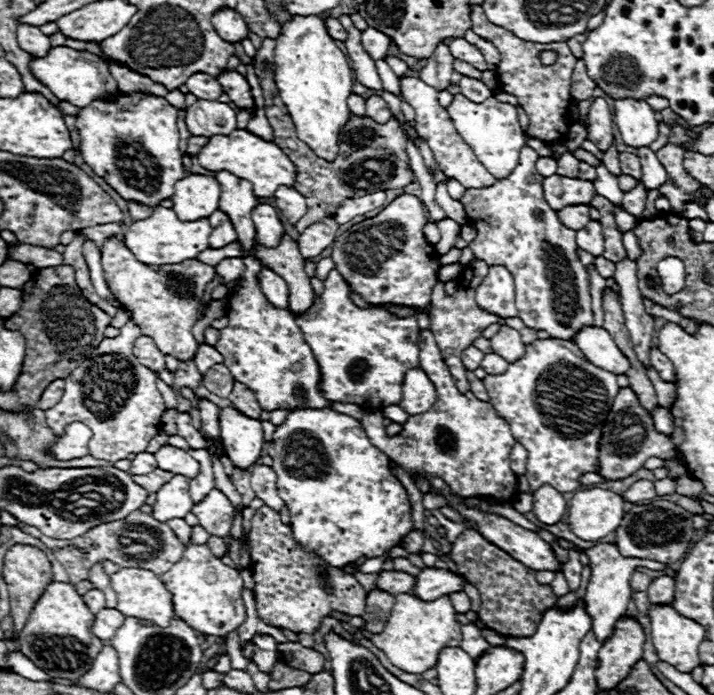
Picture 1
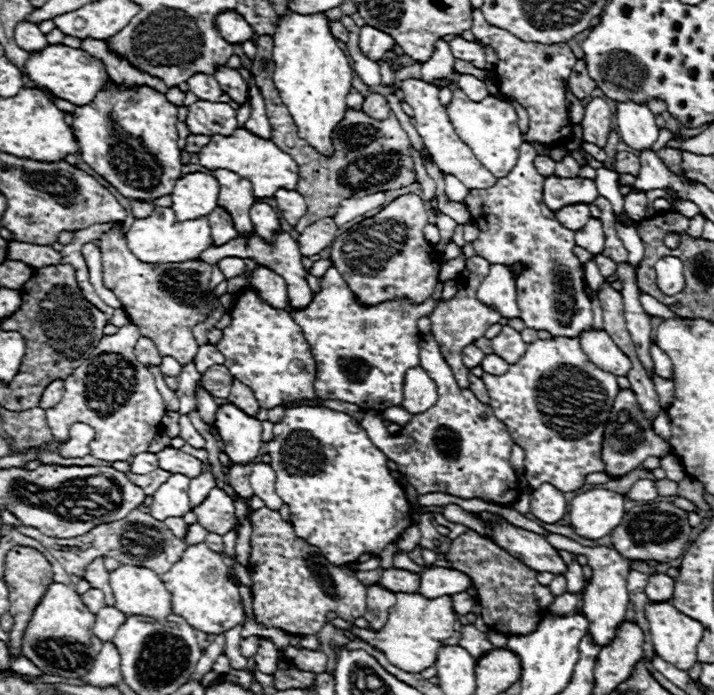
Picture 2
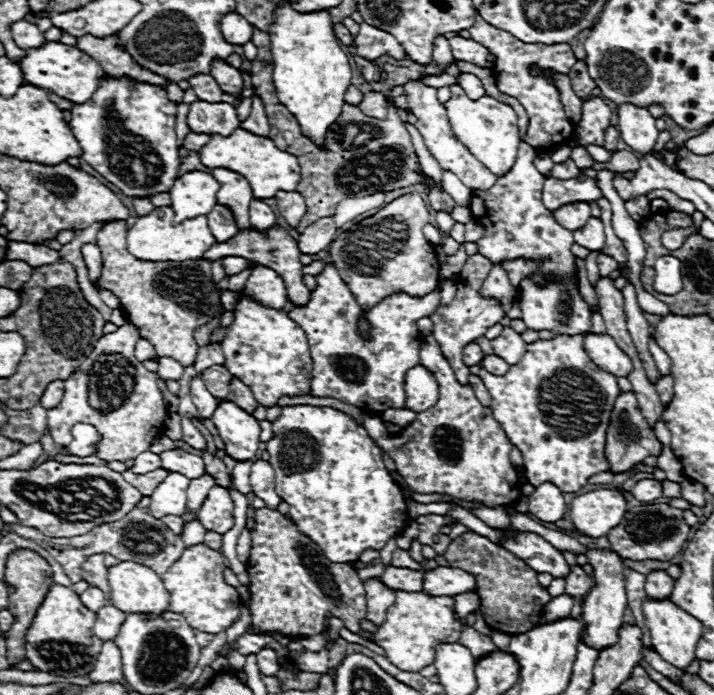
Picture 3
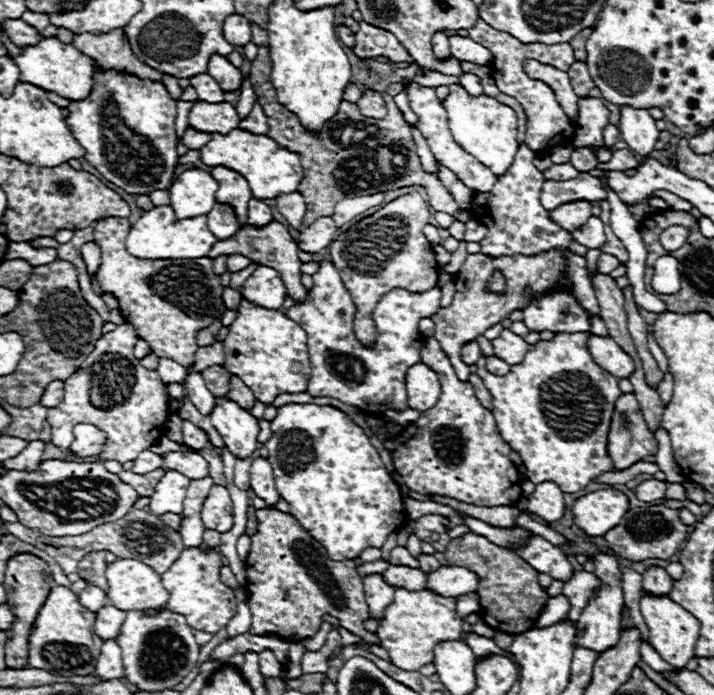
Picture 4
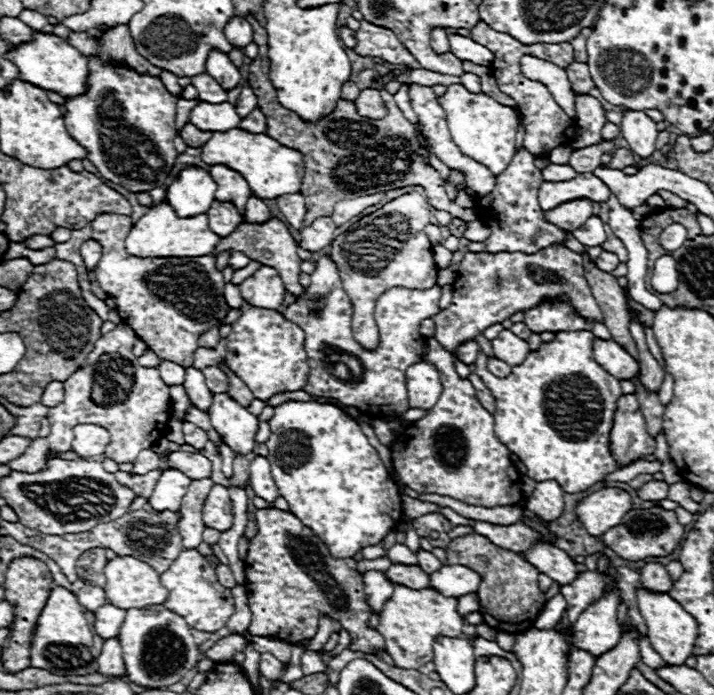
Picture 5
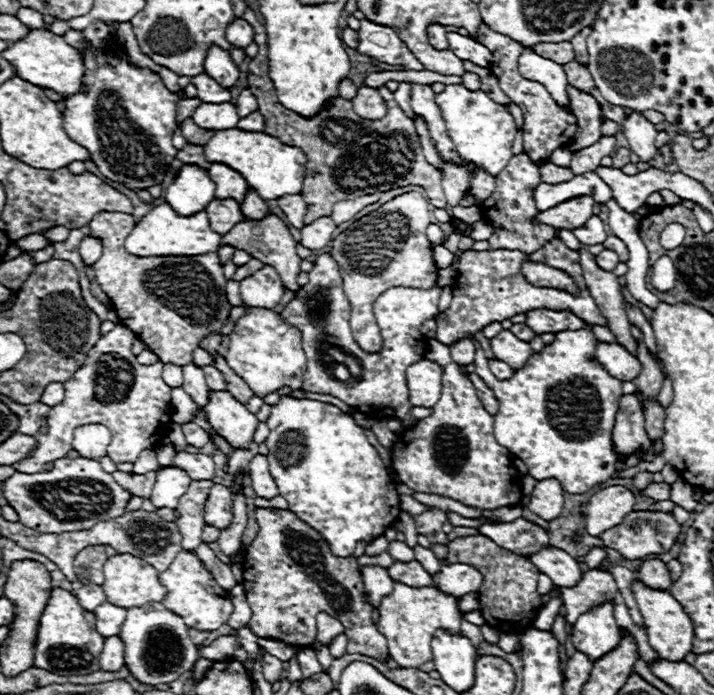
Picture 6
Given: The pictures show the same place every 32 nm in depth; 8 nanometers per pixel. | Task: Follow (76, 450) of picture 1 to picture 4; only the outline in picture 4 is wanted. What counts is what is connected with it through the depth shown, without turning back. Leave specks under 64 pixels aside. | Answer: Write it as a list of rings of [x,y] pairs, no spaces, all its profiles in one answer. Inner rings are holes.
[[[76,424],[74,442],[70,446],[70,452],[74,452],[80,458],[100,456],[104,442],[106,442],[106,434],[94,424]]]

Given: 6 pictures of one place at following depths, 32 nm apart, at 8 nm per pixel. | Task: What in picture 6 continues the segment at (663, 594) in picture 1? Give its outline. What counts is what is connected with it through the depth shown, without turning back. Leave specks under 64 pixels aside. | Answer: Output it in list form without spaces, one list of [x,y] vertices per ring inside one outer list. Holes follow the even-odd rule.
[[[660,558],[644,560],[644,562],[638,566],[638,580],[646,582],[646,586],[658,588],[658,590],[668,590],[668,588],[672,586],[670,572],[668,572],[666,564],[664,564]]]

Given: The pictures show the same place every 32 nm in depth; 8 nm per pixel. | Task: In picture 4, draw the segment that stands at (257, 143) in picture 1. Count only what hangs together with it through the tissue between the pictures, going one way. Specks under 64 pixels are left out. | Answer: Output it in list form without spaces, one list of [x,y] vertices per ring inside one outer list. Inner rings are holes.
[[[240,128],[228,134],[218,134],[218,132],[212,134],[212,140],[200,148],[200,158],[206,166],[226,166],[234,168],[234,172],[240,172],[248,180],[252,194],[258,196],[260,200],[296,192],[302,180],[300,154],[280,148],[272,138],[264,134],[252,134]]]

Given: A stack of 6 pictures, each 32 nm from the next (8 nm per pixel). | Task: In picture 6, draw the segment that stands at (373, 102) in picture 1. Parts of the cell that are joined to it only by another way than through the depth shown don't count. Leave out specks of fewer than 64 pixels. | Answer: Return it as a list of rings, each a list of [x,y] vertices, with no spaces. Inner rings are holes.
[[[358,88],[358,94],[352,98],[352,106],[354,112],[366,120],[380,120],[386,116],[386,102],[376,88]]]

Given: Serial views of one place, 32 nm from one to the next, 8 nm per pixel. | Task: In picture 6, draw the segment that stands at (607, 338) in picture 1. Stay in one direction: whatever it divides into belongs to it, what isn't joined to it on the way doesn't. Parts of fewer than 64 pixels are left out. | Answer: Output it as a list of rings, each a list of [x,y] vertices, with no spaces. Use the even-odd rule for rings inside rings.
[[[598,342],[598,348],[596,348],[596,356],[600,360],[600,364],[618,380],[622,382],[628,382],[628,380],[634,380],[640,376],[642,372],[642,364],[640,360],[630,354],[624,346],[620,344],[602,344]]]

